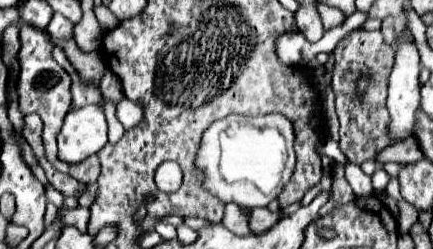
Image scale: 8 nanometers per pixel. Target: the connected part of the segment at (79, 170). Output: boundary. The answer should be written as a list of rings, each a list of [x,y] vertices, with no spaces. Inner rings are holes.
[[[21,25],[21,49],[19,49],[19,81],[17,81],[17,95],[19,95],[19,111],[23,115],[27,113],[37,113],[43,119],[43,145],[45,145],[45,155],[47,161],[61,173],[77,179],[79,183],[95,183],[99,173],[101,173],[101,165],[99,165],[99,157],[89,157],[89,161],[81,161],[81,165],[65,165],[63,161],[59,161],[57,157],[57,133],[63,125],[65,115],[71,109],[71,91],[69,91],[69,75],[57,65],[57,61],[51,57],[51,49],[55,47],[53,41],[49,39],[47,33],[43,33],[41,29],[35,29],[31,25]]]

